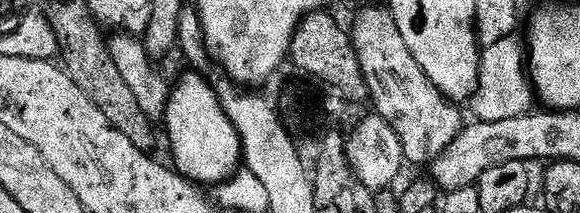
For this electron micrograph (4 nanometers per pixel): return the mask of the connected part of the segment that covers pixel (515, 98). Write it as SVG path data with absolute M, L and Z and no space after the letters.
M514 34L483 49L477 89L471 97L474 121L503 122L505 118L525 116L534 107L535 89L527 71L527 48L519 37Z

